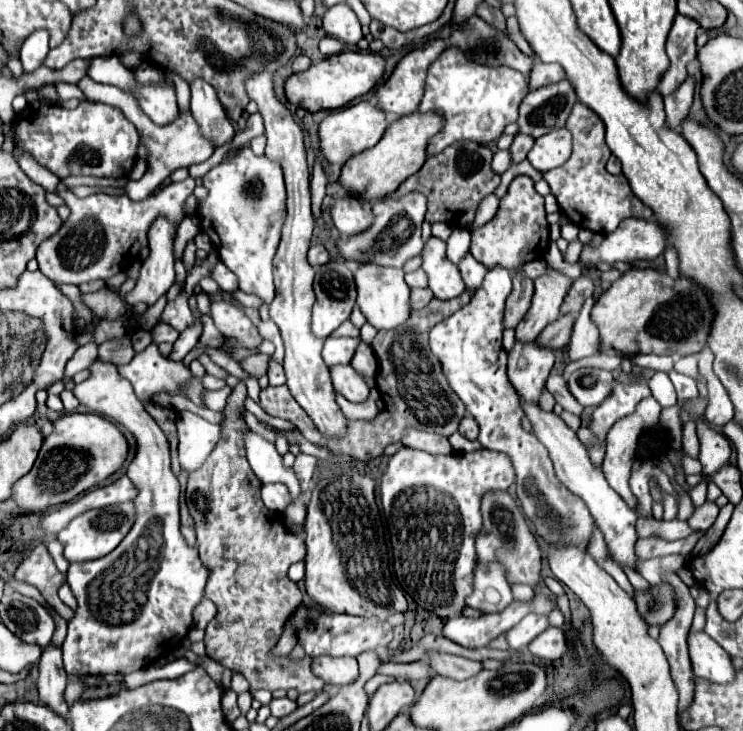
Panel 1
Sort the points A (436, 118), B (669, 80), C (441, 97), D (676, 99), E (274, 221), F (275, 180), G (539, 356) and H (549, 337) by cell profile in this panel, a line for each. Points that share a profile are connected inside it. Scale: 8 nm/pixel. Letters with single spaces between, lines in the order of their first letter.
A
B
C
D
E F
G
H

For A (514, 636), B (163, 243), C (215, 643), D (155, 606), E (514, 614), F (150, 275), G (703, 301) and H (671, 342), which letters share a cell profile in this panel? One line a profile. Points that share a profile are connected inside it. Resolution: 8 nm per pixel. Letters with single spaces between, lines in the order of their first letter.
A
B F
C
D
E
G H

